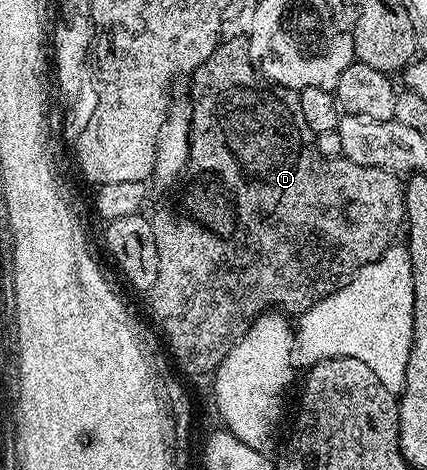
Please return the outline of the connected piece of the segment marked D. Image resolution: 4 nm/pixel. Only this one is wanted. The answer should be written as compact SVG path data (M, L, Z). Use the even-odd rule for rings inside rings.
M246 36L220 40L218 47L190 74L191 81L191 130L189 131L189 155L185 170L187 190L179 201L179 214L174 217L167 213L158 222L154 222L155 242L157 243L157 283L149 291L151 313L163 332L162 344L174 361L180 374L188 373L191 377L203 377L214 374L225 355L247 333L255 318L262 313L281 307L287 315L301 315L321 299L325 299L334 289L345 287L361 267L381 259L383 252L400 236L405 225L403 208L404 182L394 173L381 167L361 167L345 156L324 159L315 150L316 134L312 133L305 115L301 115L299 94L294 89L283 85L272 85L258 69L249 55L249 40Z

